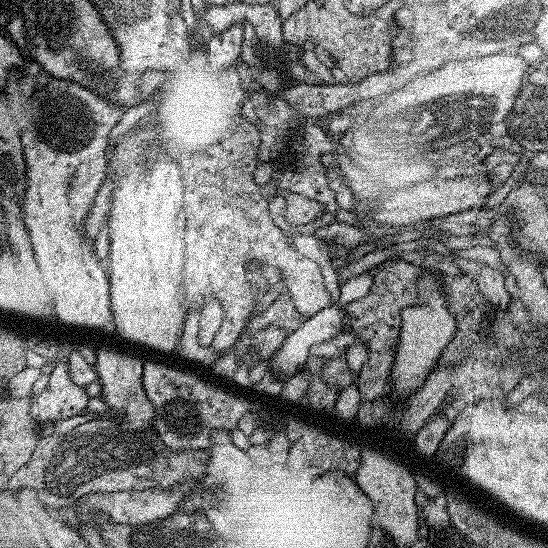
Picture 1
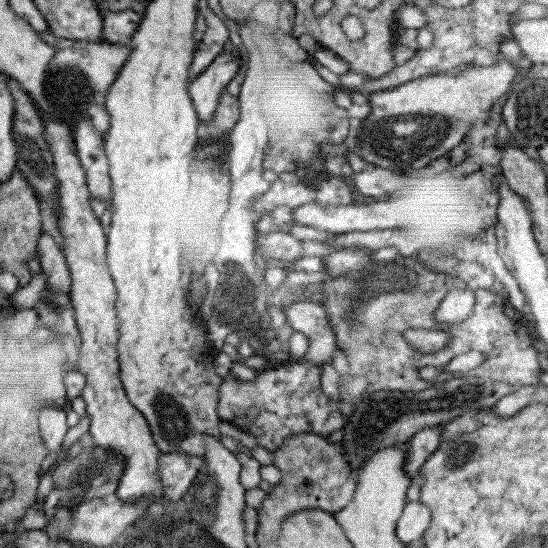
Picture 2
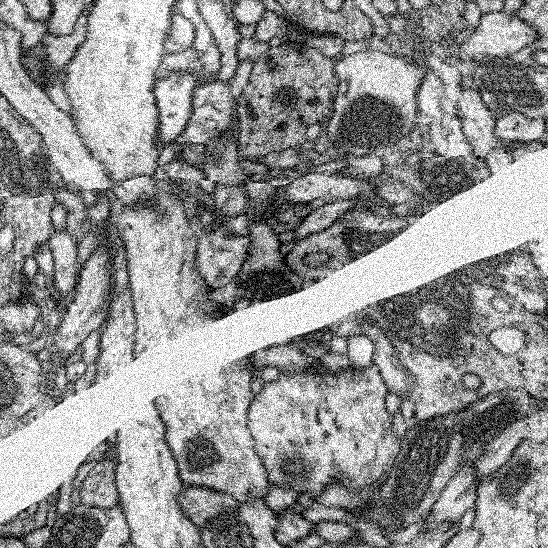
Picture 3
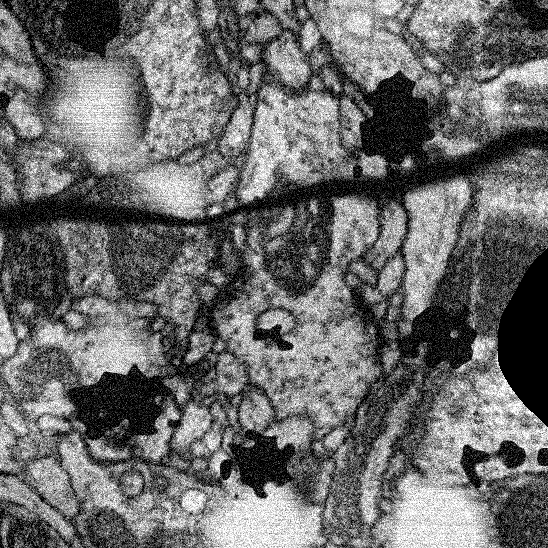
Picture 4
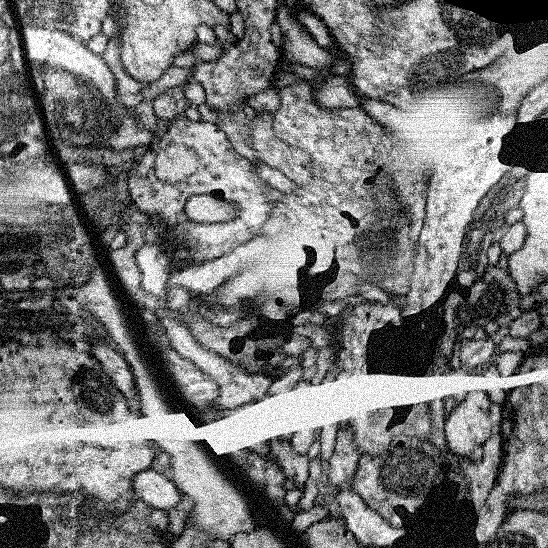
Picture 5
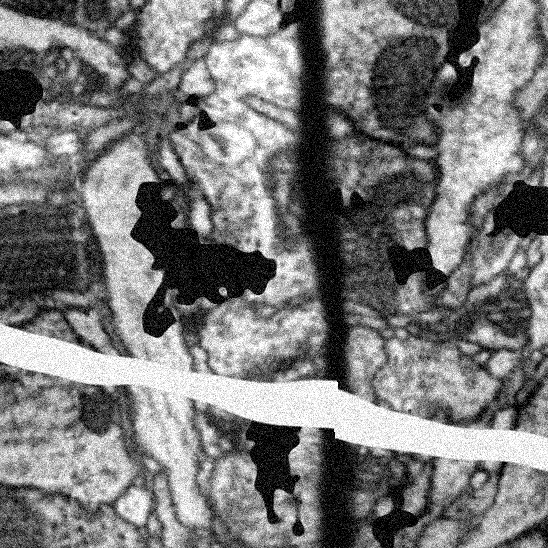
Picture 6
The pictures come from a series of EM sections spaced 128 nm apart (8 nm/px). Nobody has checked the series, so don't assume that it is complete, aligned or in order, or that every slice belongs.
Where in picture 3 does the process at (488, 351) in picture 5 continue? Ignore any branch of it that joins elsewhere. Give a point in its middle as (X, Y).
(76, 371)

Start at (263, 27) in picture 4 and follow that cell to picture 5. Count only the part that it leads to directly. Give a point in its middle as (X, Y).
(236, 23)

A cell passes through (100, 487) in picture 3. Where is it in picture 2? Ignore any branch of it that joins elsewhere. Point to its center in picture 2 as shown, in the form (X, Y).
(86, 472)

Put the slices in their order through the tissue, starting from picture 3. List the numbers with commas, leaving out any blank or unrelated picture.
3, 2, 1, 5, 6, 4

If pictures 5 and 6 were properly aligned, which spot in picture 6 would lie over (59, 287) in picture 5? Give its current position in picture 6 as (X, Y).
(67, 279)

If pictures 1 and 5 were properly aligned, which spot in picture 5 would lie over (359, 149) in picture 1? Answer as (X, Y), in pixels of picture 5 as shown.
(156, 141)

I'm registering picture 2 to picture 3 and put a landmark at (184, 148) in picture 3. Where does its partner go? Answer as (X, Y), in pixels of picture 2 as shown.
(208, 159)

